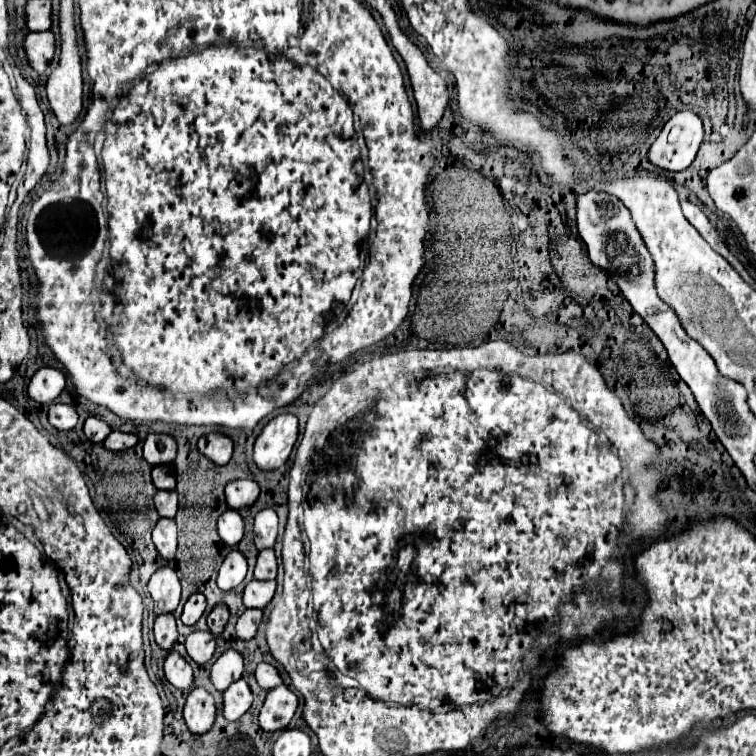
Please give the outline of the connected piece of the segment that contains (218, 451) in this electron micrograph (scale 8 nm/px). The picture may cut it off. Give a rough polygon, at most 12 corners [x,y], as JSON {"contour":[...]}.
{"contour":[[221,433],[207,435],[199,451],[215,465],[227,465],[233,443]]}

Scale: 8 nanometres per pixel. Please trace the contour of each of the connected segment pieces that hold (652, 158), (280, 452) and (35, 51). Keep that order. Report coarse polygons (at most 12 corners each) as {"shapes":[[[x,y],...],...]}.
{"shapes":[[[675,113],[647,151],[665,171],[687,169],[703,143],[703,119]],[[297,417],[271,419],[255,441],[261,471],[285,465],[297,441]],[[51,31],[27,33],[29,65],[43,73],[55,55]]]}

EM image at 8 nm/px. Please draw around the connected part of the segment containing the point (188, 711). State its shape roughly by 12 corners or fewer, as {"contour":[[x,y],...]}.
{"contour":[[203,687],[187,697],[183,717],[191,733],[215,721],[213,697]]}

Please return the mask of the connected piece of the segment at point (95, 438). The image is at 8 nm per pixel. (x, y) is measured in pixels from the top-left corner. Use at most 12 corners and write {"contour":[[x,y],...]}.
{"contour":[[89,417],[83,433],[91,443],[103,443],[111,427]]}

